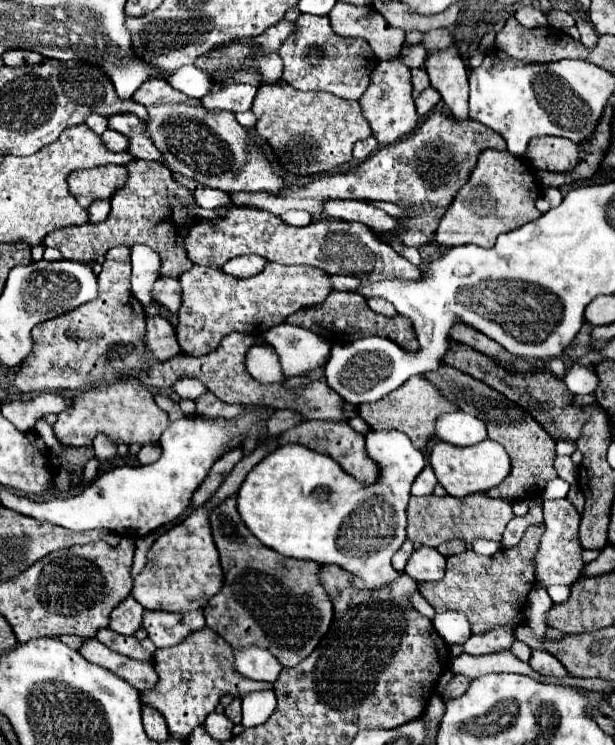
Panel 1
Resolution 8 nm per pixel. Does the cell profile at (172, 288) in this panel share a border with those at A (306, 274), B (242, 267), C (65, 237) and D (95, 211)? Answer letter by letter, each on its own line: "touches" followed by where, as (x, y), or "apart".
A: touches (181, 295)
B: apart
C: touches (168, 276)
D: apart

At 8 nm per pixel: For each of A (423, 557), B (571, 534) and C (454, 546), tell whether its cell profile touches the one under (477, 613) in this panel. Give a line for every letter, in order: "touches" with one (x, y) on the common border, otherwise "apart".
A: touches (438, 580)
B: touches (535, 554)
C: touches (458, 552)

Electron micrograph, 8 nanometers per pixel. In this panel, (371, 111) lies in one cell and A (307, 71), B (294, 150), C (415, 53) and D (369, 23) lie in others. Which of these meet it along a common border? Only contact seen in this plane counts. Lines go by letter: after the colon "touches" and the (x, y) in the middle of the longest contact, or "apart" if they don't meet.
A: touches (369, 81)
B: touches (365, 118)
C: touches (404, 63)
D: touches (387, 60)

